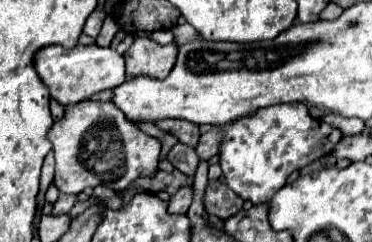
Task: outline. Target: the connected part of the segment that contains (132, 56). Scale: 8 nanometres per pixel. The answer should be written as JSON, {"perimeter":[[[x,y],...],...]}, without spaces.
{"perimeter":[[[137,37],[125,51],[127,77],[147,75],[153,79],[165,79],[177,61],[177,45],[157,45],[149,37]]]}

